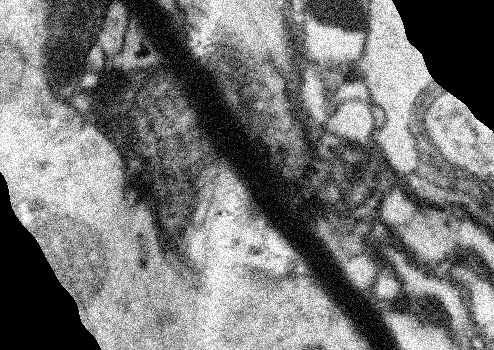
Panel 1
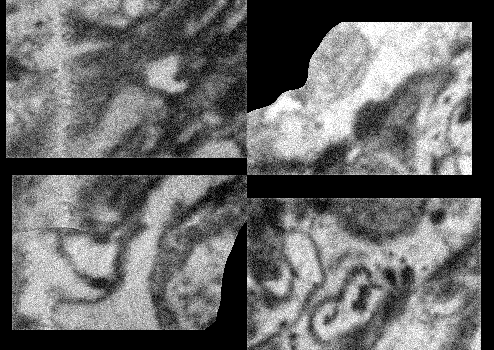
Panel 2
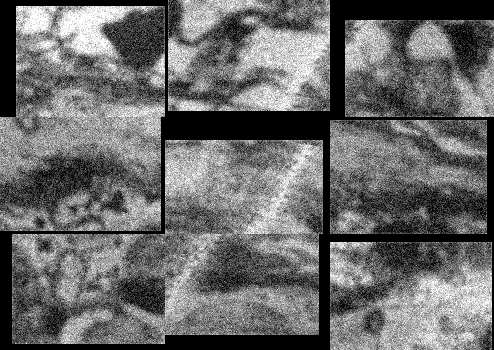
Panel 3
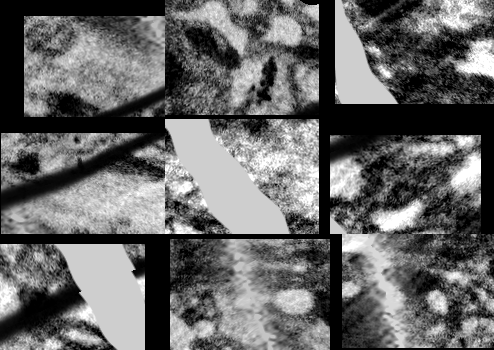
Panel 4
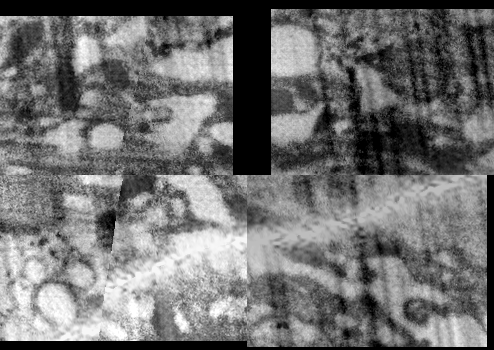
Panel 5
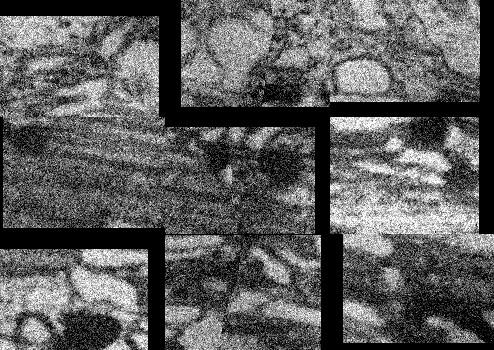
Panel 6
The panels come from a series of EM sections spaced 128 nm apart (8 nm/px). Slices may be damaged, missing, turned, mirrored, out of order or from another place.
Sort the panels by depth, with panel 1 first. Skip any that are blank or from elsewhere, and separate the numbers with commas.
1, 2, 3, 4, 5, 6

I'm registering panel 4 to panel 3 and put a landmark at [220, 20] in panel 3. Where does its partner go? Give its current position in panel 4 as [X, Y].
[414, 231]

